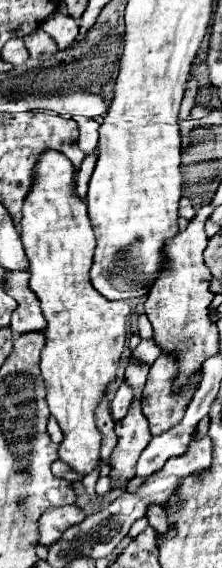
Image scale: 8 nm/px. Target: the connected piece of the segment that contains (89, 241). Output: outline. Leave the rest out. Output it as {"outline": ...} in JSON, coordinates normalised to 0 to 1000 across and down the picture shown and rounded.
{"outline":[[[207,266],[180,276],[180,287],[162,290],[162,319],[144,326],[144,336],[126,340],[126,350],[108,354],[108,382],[90,389],[99,396],[99,431],[117,442],[117,452],[135,456],[135,509],[171,519],[189,533],[189,551],[207,562],[207,583],[198,597],[207,607],[180,625],[180,646],[189,664],[207,674],[207,706],[225,717],[225,727],[261,738],[261,748],[288,762],[288,776],[270,783],[270,808],[306,815],[342,833],[405,833],[441,812],[450,812],[450,759],[423,741],[423,720],[477,695],[486,678],[505,674],[541,625],[568,607],[568,558],[586,555],[586,540],[568,530],[495,530],[459,523],[405,498],[405,470],[414,470],[414,449],[432,435],[423,407],[396,386],[387,357],[333,343],[342,322],[333,322],[333,294],[324,287],[270,273],[270,266]]]}

